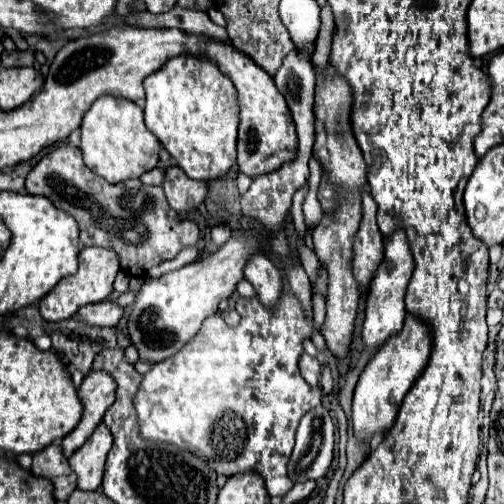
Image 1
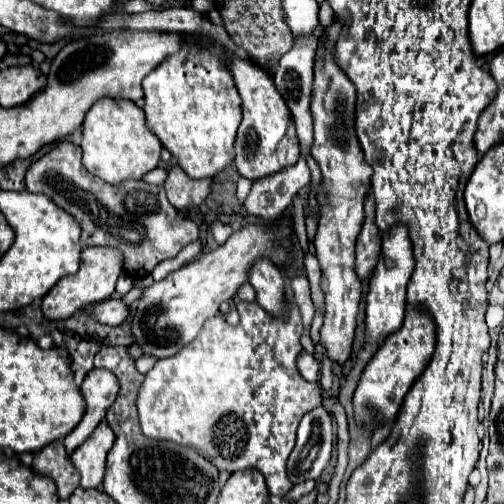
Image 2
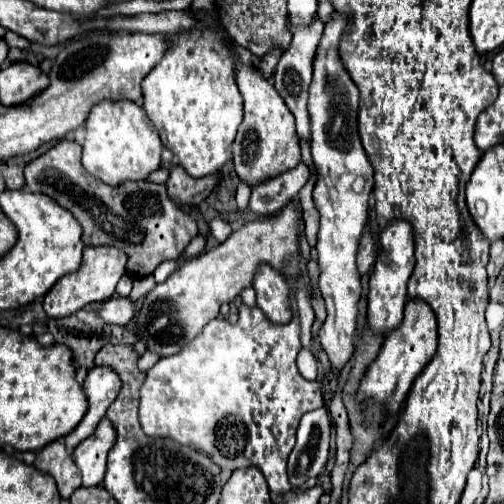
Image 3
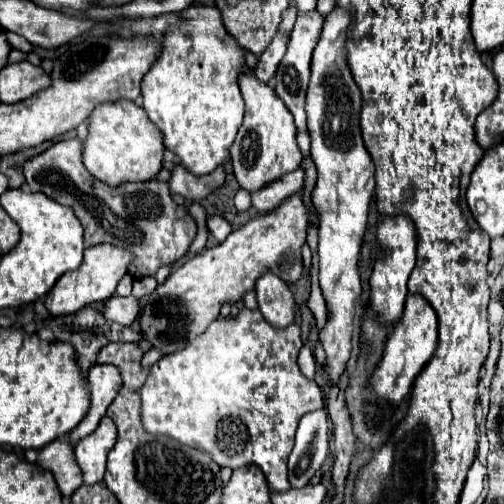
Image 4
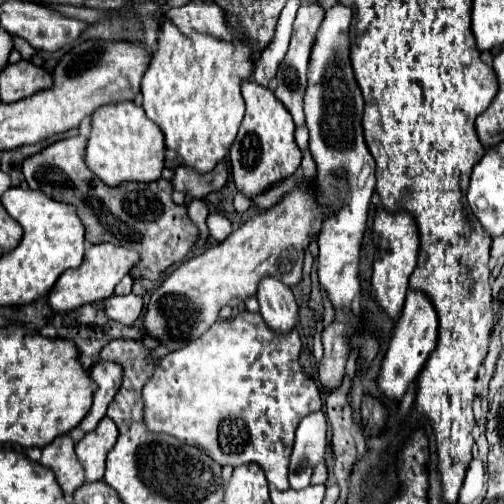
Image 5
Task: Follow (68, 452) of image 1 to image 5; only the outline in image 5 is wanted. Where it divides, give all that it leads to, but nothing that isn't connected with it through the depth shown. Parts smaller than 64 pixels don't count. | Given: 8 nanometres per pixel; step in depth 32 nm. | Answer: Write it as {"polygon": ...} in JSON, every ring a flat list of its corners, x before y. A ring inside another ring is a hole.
{"polygon":[[96,362,90,368,90,378,96,384,96,390,94,390,92,408,78,426,84,434,88,430,92,432,98,426,98,420,102,420,106,416,108,404,114,400,116,392,120,390,122,368,120,368,120,364,114,364,114,362]]}

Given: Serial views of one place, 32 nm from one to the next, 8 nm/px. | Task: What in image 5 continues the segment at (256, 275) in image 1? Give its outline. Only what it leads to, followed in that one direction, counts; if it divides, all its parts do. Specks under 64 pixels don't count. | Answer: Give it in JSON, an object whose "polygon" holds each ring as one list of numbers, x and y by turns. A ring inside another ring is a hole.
{"polygon":[[266,276,258,284,256,298,260,302,260,314,276,332,288,332,298,322,298,304,292,290,274,280,274,276]]}

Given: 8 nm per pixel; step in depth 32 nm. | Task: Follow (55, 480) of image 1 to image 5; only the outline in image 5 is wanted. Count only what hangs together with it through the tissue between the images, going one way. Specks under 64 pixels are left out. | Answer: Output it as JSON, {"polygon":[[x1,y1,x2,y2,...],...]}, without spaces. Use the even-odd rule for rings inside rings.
{"polygon":[[70,434,60,436,52,444,44,446,38,462,54,472,66,498,70,498,74,490,84,484,84,470,74,454,74,440]]}

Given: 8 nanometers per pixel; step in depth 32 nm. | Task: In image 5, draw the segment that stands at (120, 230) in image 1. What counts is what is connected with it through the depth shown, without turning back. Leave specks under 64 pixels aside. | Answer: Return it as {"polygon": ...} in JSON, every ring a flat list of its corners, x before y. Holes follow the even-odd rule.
{"polygon":[[74,136,74,138,66,138,66,140,58,140,54,144,50,144,46,150,38,152,38,156,30,156,24,160,22,164,22,172,26,176,26,182,32,190,40,190,44,194,48,194,50,198,64,202,64,204,72,204,76,208,78,218,82,220,84,228,86,228,86,242,88,244,100,244,100,242,110,242,110,244,130,244,132,248,136,248,140,262,130,270,130,276,136,278,150,278,150,280,158,280,162,270,168,270,170,266,174,266,176,262,184,260,186,254,190,252,192,244,198,238,198,228,196,224,188,218,186,206,178,206,172,200,172,184,168,180,156,180,156,182,130,182,130,184,122,184,116,188,110,188,106,184,102,184,84,164,84,148,86,148,86,138,82,136]]}

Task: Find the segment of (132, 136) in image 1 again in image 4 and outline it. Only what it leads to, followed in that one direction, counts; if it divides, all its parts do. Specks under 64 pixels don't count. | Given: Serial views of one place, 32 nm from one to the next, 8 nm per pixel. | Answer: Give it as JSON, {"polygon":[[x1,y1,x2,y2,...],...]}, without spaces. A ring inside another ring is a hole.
{"polygon":[[130,100,98,104,88,122,88,136,84,142,82,162,90,174,108,186,122,182,144,182,152,180,162,168,162,134,150,122,146,112]]}

